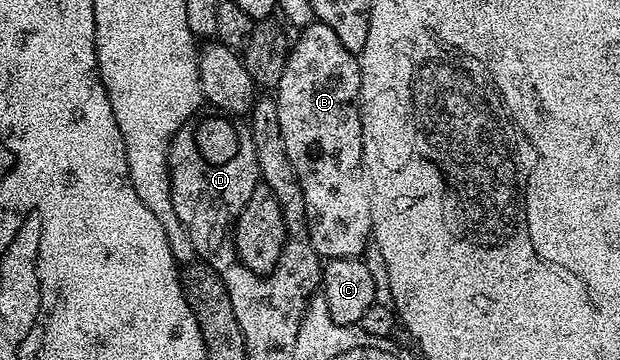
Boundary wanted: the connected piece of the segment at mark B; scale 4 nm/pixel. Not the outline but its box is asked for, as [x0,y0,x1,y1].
[274,21,372,261]

